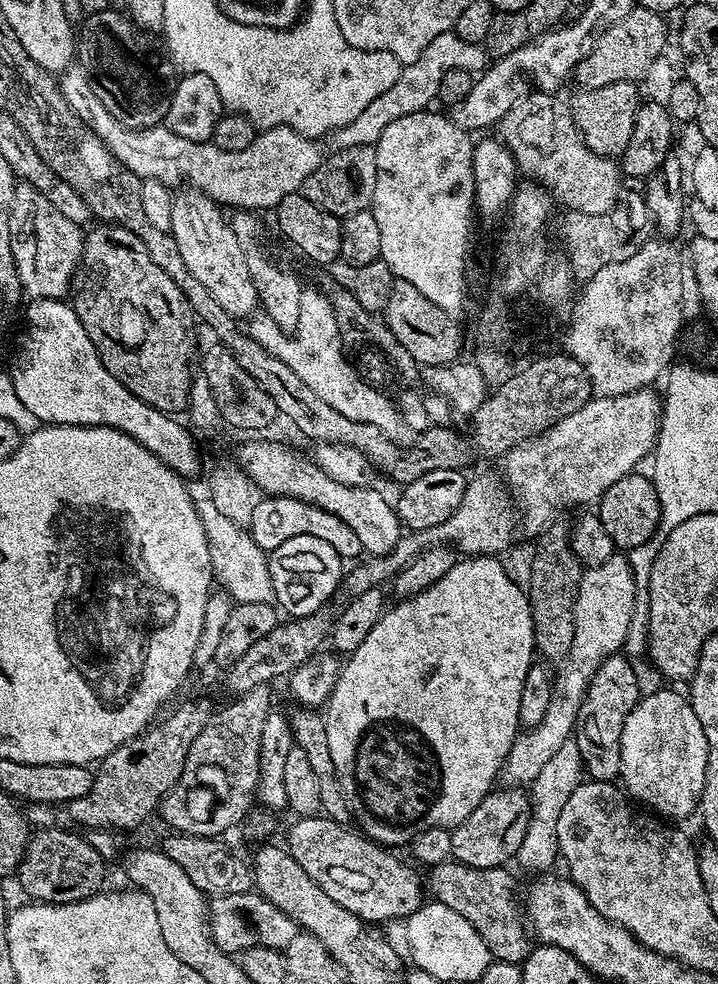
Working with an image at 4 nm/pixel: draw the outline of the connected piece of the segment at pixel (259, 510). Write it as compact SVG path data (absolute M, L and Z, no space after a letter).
M265 495L258 502L254 510L254 518L250 518L246 528L254 542L267 554L271 554L278 546L282 546L282 542L290 542L290 538L299 536L322 538L322 542L334 546L334 550L344 562L355 561L357 559L355 556L364 552L362 542L358 542L358 534L354 534L354 530L350 530L350 526L346 526L342 518L293 496Z

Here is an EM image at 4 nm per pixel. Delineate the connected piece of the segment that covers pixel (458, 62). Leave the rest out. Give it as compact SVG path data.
M455 30L446 34L438 34L438 38L434 38L434 42L426 46L426 50L422 50L422 54L414 63L401 67L398 82L394 82L394 86L386 90L386 94L378 94L378 98L374 98L374 102L370 102L370 106L366 106L366 110L362 110L362 114L354 118L354 122L333 129L330 133L332 148L341 150L350 147L375 146L378 138L382 138L382 130L386 130L390 122L395 122L398 118L406 118L406 114L425 111L431 105L428 103L437 99L438 86L442 86L442 77L448 71L466 70L479 74L488 67L489 63L490 56L484 44L466 42L458 38Z

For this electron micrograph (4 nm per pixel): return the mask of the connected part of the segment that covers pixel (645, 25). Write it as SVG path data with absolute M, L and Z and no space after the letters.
M634 6L622 22L614 22L610 30L606 30L598 38L594 50L578 62L574 73L574 80L580 88L598 90L598 86L610 86L614 82L626 82L627 80L639 81L639 76L648 72L648 67L660 56L664 48L664 39L668 32L664 29L665 17L659 12L651 12L645 8Z

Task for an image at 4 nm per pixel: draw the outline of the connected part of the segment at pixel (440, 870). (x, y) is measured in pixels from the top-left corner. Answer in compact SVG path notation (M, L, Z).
M445 862L443 864L431 865L429 876L426 876L426 888L431 899L438 904L450 906L450 910L455 910L478 930L478 938L486 942L486 950L490 950L493 961L501 964L523 965L534 944L526 931L526 916L522 911L522 904L516 901L516 884L512 881L512 876L508 873L507 867L503 868L475 868L455 862Z

